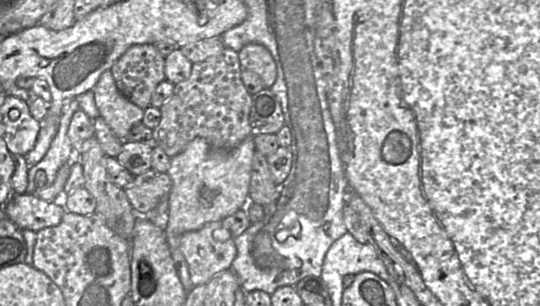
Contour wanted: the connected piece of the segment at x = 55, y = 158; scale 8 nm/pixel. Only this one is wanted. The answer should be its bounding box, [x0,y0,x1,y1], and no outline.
[27,99,79,195]

